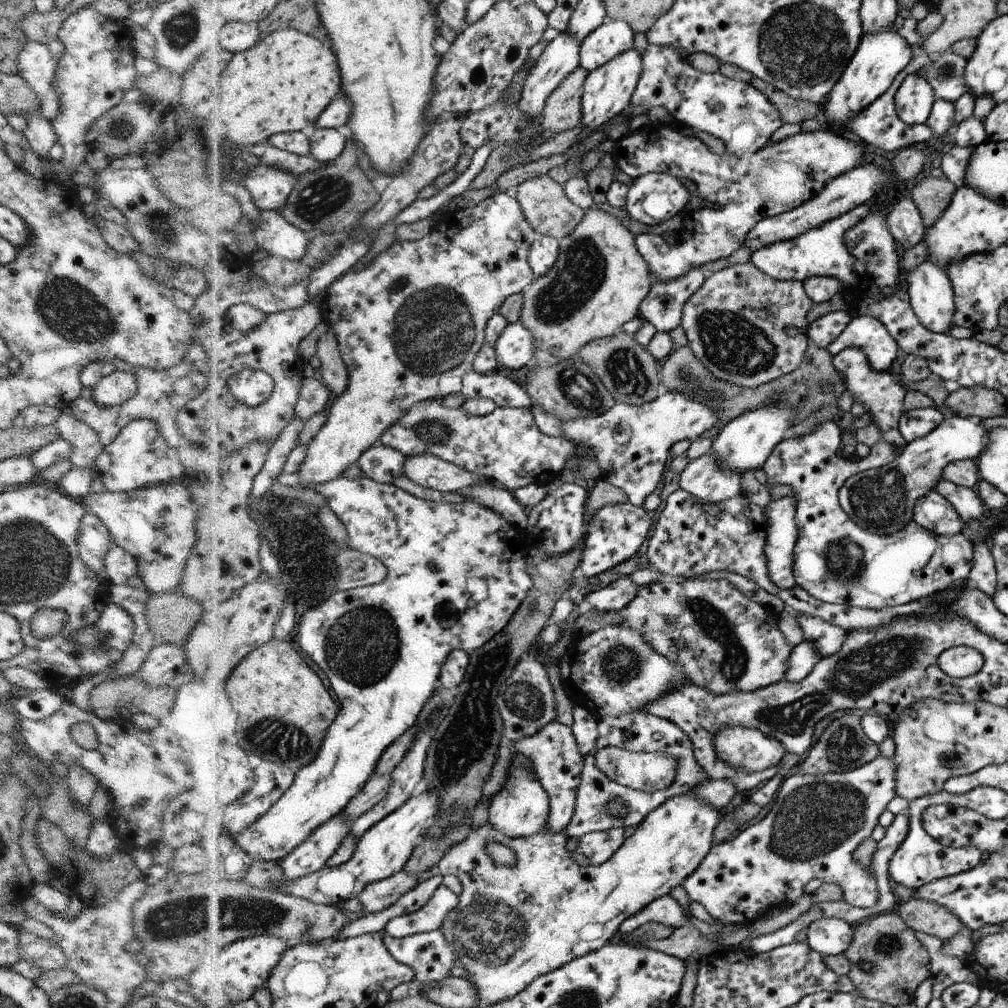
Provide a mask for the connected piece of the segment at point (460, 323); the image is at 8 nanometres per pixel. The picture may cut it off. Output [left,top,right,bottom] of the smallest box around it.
[298,192,539,491]

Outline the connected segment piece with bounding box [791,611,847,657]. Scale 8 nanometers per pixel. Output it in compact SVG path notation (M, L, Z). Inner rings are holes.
M791 611L791 613L802 629L804 641L812 642L815 650L820 652L820 656L827 657L840 650L847 636L846 631L817 617L797 611Z

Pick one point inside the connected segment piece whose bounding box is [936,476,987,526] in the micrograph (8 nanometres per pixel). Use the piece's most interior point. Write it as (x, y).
(970, 507)

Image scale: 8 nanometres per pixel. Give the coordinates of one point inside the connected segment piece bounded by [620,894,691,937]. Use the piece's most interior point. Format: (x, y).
(665, 910)

